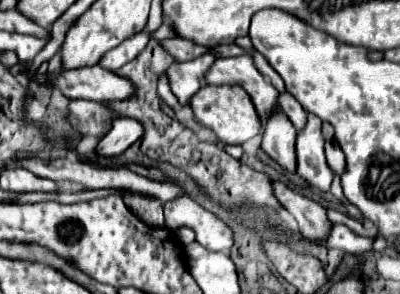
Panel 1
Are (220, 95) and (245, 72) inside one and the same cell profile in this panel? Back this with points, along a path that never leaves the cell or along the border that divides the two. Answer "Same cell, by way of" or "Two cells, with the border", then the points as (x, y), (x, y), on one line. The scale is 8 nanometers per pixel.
Two cells, with the border (205, 83), (239, 85), (239, 87), (244, 88), (254, 103), (262, 126)

